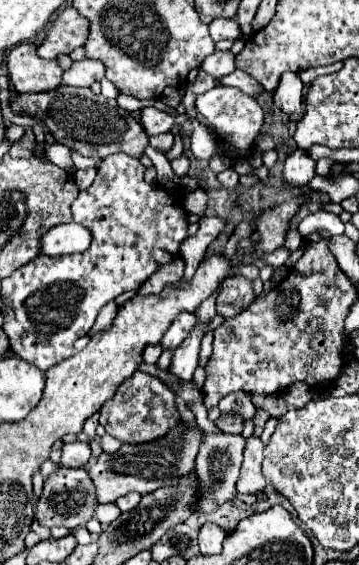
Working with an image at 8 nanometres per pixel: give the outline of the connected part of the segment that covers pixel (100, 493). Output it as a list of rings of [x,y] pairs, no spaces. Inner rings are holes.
[[[182,420],[176,428],[172,428],[164,438],[146,442],[146,444],[122,444],[118,452],[106,454],[102,452],[98,458],[92,456],[88,460],[88,474],[96,486],[98,502],[116,502],[116,498],[128,492],[148,494],[160,486],[178,484],[178,478],[190,470],[194,470],[194,454],[200,446],[202,432],[196,428],[194,420]]]

